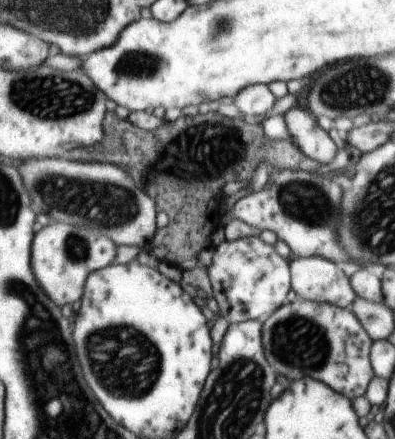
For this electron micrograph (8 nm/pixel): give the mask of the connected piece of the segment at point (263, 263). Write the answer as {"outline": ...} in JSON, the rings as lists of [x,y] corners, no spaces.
{"outline":[[[261,237],[225,241],[215,246],[214,250],[208,277],[219,305],[217,315],[229,324],[261,319],[267,313],[271,316],[287,304],[287,295],[292,291],[292,257],[281,257],[275,245],[265,243]]]}

